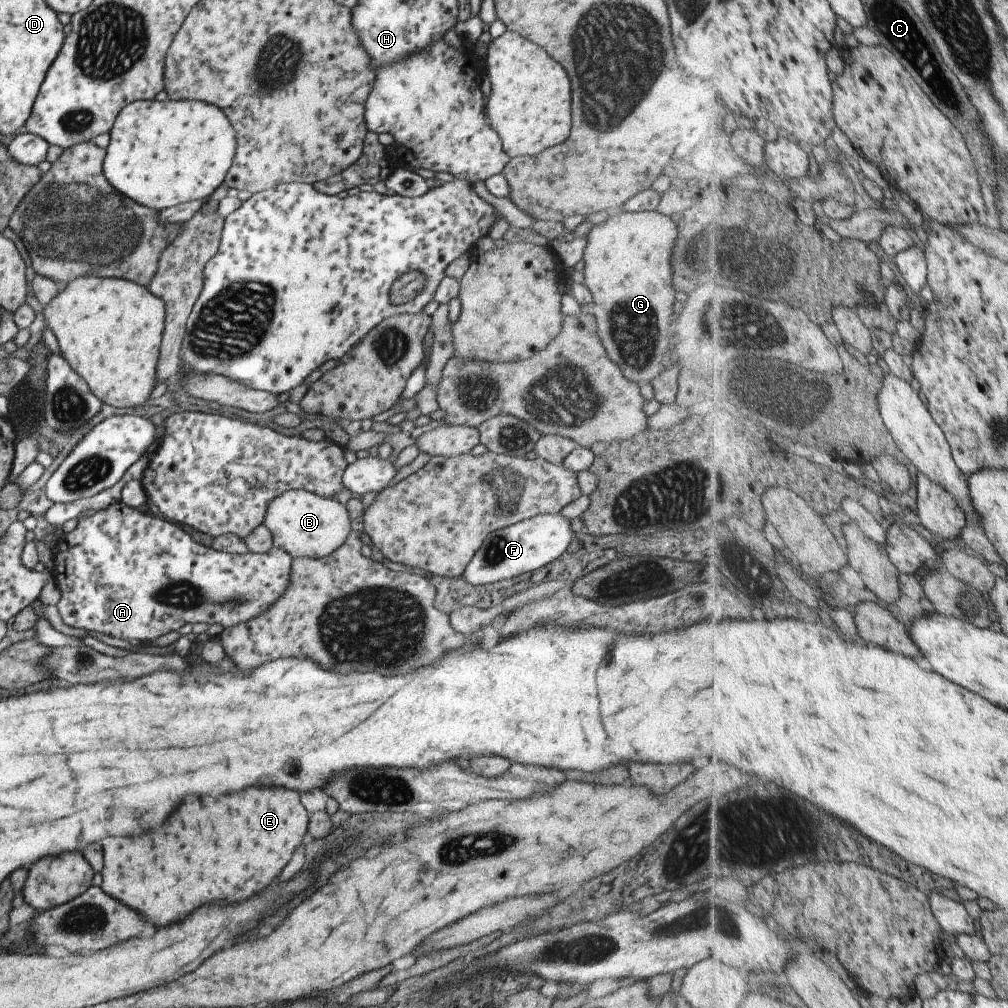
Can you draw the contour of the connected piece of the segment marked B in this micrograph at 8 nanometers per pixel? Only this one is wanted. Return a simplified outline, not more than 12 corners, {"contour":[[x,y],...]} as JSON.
{"contour":[[289,489],[267,504],[272,546],[329,556],[351,522],[335,499]]}

